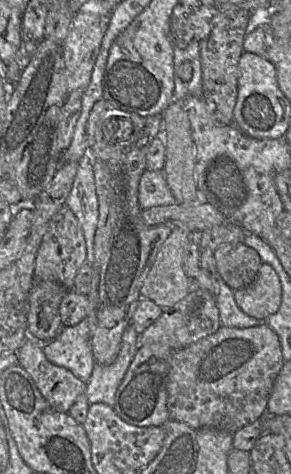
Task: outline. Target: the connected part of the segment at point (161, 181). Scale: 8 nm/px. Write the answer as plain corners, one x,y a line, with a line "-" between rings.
163,169
144,171
138,185
138,203
142,210
176,203

